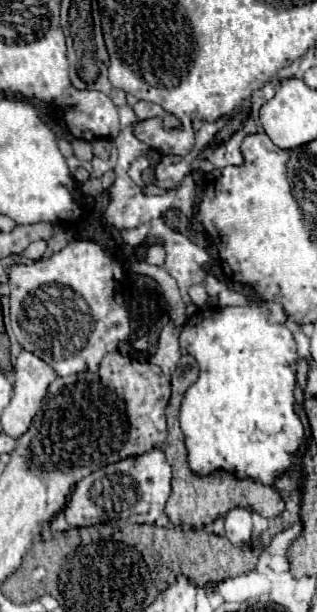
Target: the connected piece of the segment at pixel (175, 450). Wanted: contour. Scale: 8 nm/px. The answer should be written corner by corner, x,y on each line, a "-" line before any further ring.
183,354
177,370
171,374
171,386
173,386
173,394
167,406
167,442
163,446
165,456
169,458
169,464
173,466
173,488
171,488
171,496
167,500
167,516
169,520
177,526
177,524
193,524
197,528
203,528
205,524
213,522
219,516
225,516
231,508
235,506
245,506
249,510
255,510
257,514
265,516
265,518
275,518
285,510
285,502
281,498
281,494
273,488
273,486
265,486
253,478
239,478
233,472
225,472
225,470
215,470
207,476
197,474
189,468
187,462
187,448
183,442
183,432
179,428
179,406
181,400
187,392
187,388
197,380
199,368
197,362
191,354

